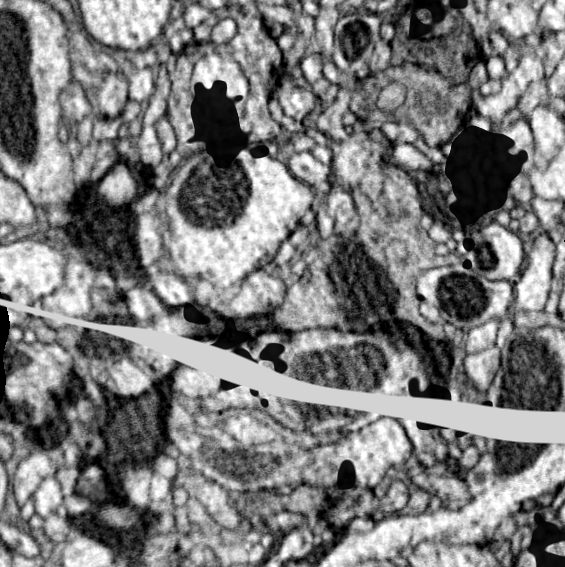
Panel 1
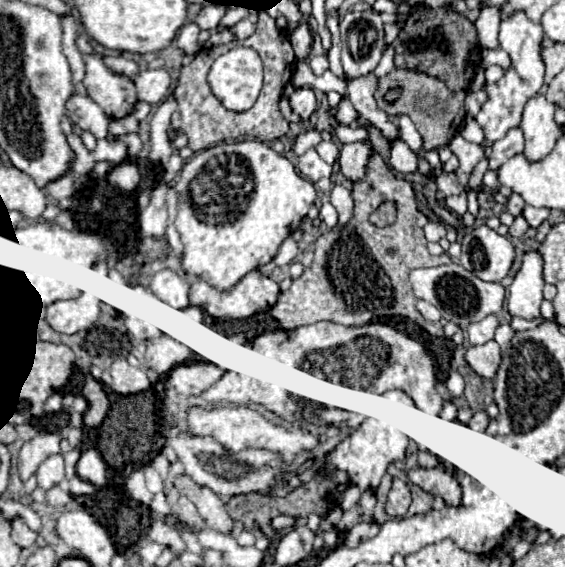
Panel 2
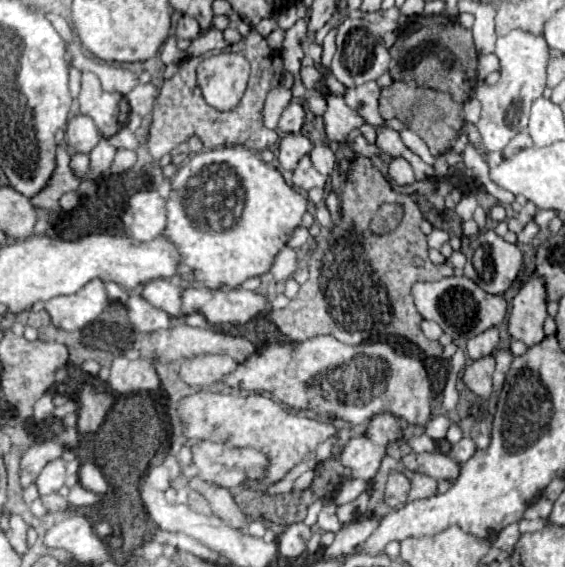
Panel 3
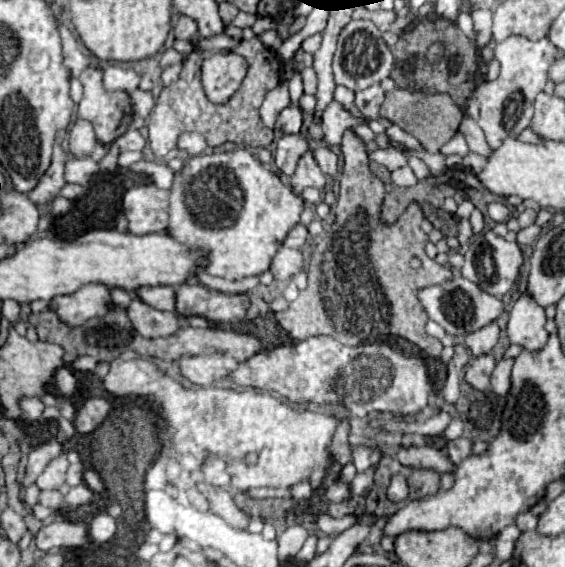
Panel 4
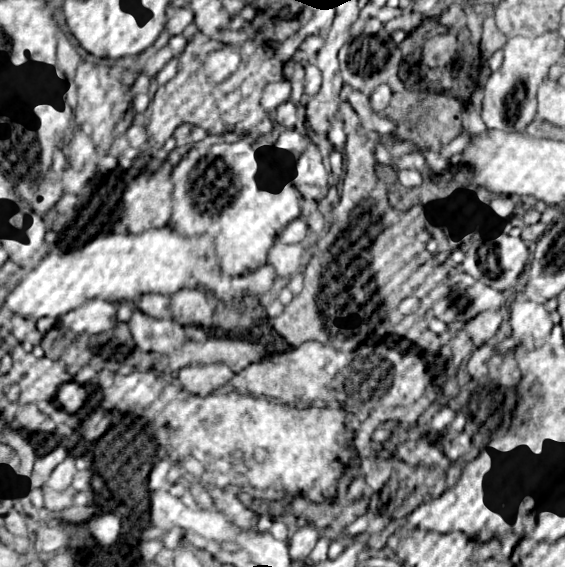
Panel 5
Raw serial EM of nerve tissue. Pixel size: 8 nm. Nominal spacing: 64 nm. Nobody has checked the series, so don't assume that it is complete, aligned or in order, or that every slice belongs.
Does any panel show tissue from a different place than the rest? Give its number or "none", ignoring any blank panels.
none

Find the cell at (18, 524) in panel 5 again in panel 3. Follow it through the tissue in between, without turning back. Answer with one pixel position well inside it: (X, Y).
(18, 532)

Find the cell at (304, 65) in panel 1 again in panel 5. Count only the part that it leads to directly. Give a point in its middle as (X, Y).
(312, 82)

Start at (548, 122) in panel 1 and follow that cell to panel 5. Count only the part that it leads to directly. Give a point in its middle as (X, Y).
(555, 101)

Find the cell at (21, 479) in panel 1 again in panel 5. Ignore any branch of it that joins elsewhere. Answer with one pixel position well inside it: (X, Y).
(44, 465)

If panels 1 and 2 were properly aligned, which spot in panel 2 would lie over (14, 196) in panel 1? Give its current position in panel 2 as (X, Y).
(22, 184)

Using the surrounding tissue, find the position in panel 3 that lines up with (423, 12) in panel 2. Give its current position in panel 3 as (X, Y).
(420, 20)

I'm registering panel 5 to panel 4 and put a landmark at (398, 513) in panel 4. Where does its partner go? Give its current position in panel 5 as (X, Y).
(407, 517)

